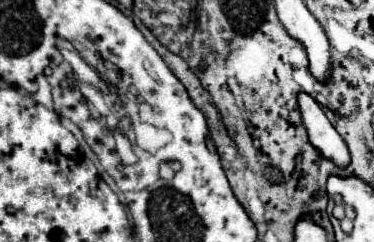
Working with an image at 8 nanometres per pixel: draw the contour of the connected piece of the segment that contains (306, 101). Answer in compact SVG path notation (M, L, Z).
M299 94L297 100L303 124L309 134L309 142L325 160L331 160L337 168L347 168L351 162L349 148L343 142L343 138L337 134L337 130L329 124L327 116L321 112L321 106L309 94Z

